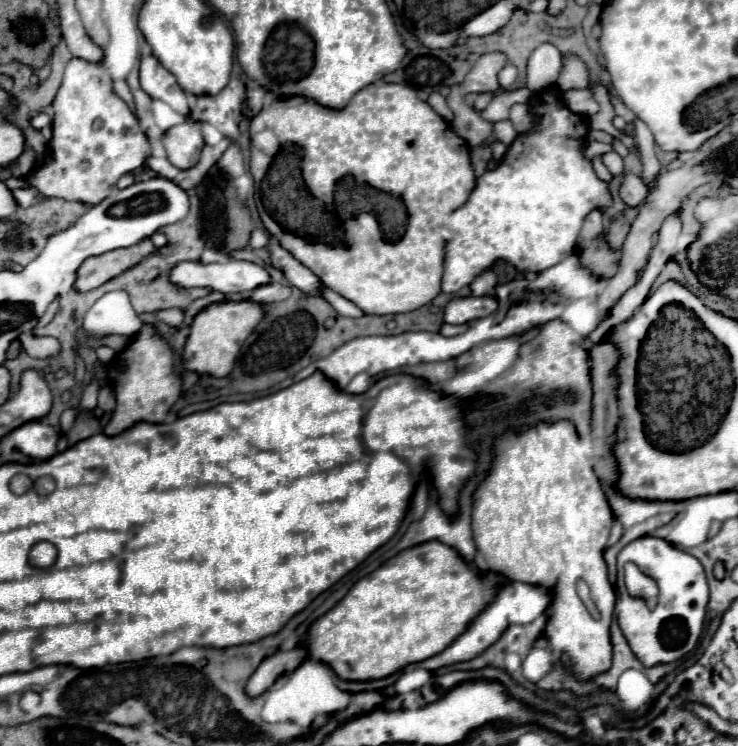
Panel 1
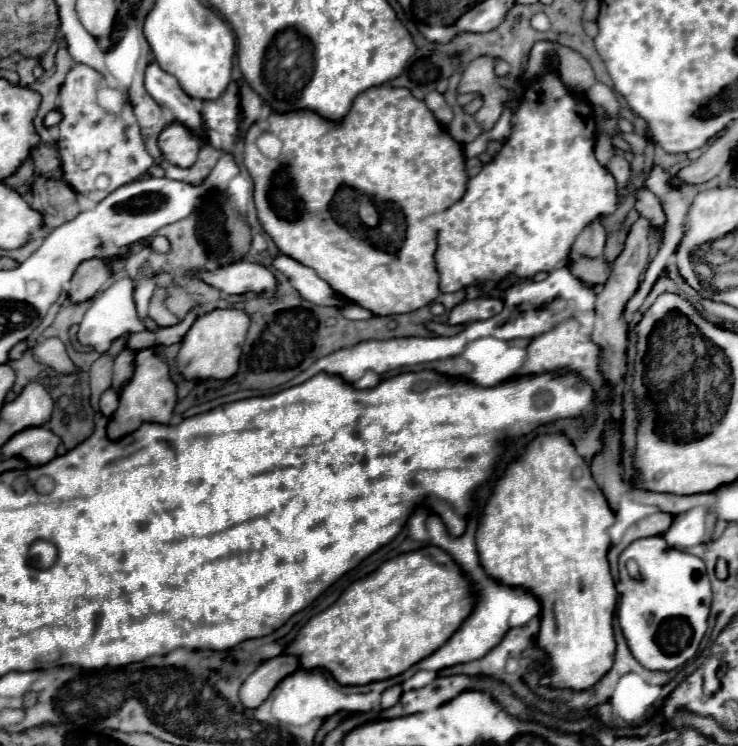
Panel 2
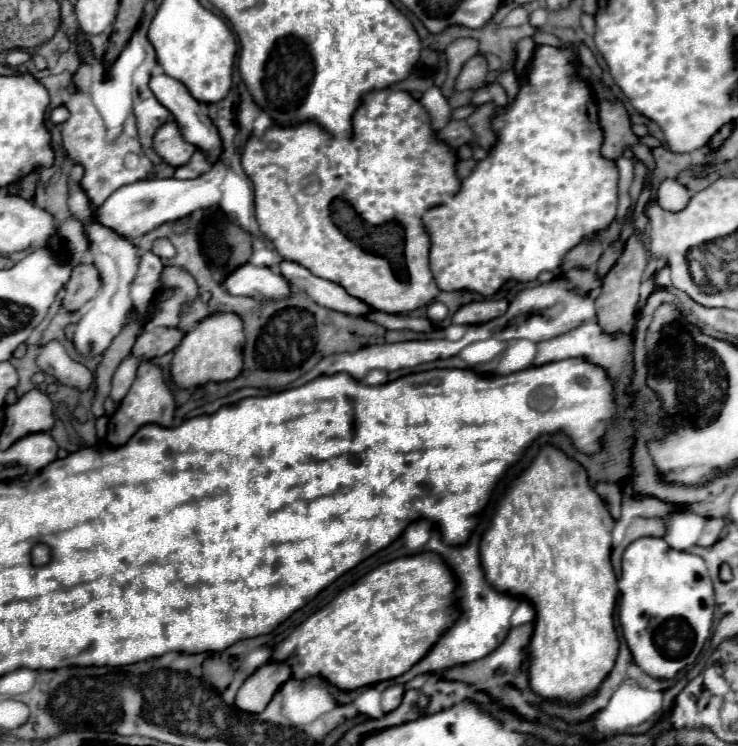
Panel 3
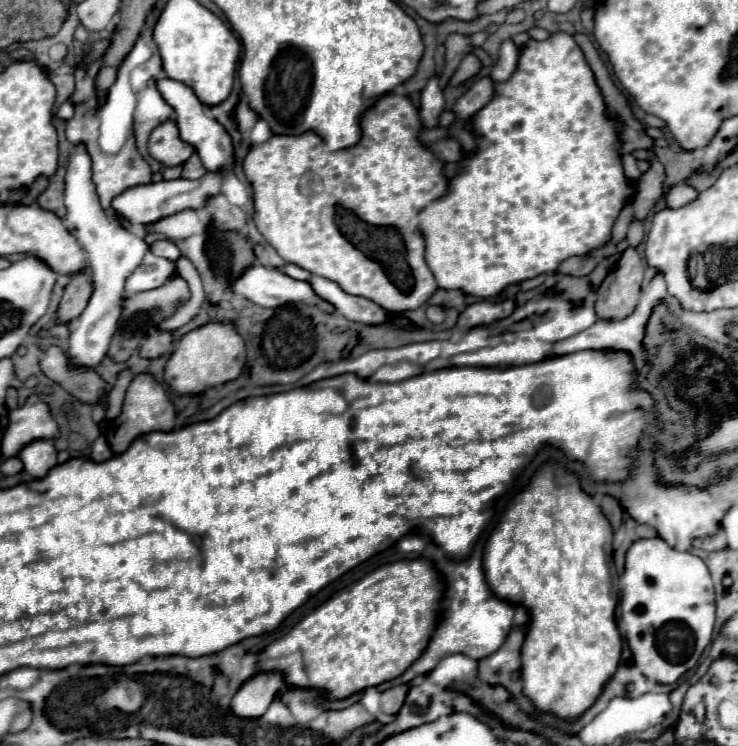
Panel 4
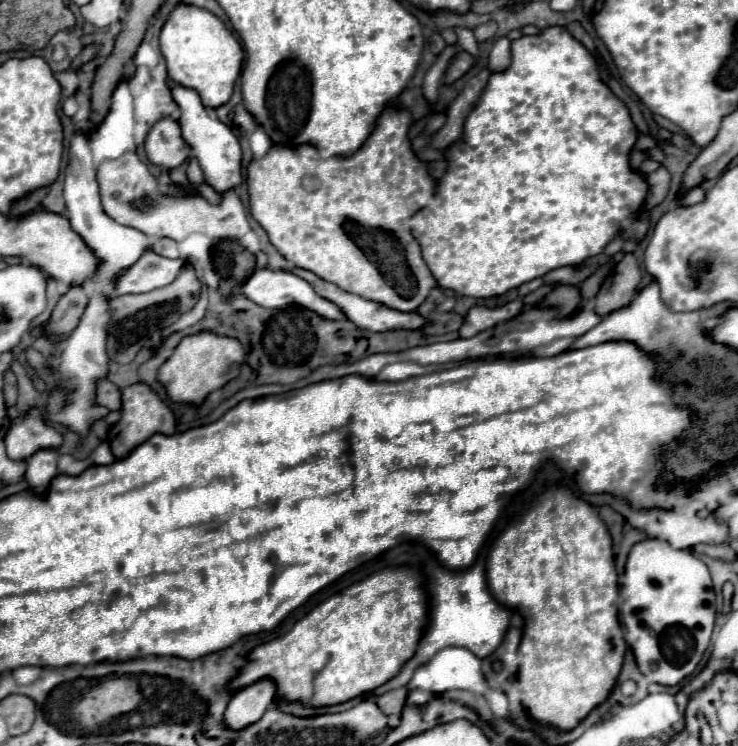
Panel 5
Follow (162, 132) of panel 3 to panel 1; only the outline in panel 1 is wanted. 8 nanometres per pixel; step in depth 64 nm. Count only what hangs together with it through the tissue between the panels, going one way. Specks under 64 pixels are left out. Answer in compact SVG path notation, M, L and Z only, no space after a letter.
M186 120L186 122L166 130L162 144L164 144L164 150L168 154L168 160L176 168L186 170L186 168L196 166L196 162L200 158L200 150L204 146L200 126L202 126L200 122Z

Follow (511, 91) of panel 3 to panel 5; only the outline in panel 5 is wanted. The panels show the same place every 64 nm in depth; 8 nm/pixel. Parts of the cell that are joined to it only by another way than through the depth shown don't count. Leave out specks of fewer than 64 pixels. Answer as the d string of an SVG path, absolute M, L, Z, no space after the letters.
M502 37L494 43L488 57L488 67L491 73L501 72L508 68L511 60L510 46L511 40L507 37Z

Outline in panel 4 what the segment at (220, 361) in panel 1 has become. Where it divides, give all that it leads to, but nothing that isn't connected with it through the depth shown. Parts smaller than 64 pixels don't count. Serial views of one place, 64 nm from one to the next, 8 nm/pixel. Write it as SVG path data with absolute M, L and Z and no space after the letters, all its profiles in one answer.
M212 322L188 332L174 348L174 354L164 366L164 382L176 396L198 396L204 390L234 380L244 366L246 348L232 324Z

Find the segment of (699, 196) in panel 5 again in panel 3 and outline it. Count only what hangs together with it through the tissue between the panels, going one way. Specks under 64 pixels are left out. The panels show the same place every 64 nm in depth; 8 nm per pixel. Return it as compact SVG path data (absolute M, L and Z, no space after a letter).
M664 180L656 188L656 194L658 194L658 204L664 210L682 210L690 198L690 192L676 180Z

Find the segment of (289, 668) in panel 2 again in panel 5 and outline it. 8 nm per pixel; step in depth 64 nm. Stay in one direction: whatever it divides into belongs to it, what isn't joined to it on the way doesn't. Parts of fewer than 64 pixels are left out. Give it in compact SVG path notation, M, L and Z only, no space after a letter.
M264 678L254 682L252 686L246 686L238 690L224 712L224 726L230 730L244 730L246 726L258 722L262 714L274 704L276 686L272 680Z

